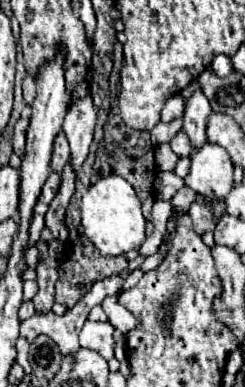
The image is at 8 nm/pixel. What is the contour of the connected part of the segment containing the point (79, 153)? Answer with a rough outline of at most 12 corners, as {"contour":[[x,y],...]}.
{"contour":[[91,96],[69,106],[63,132],[71,146],[75,174],[93,142],[95,108]]}

